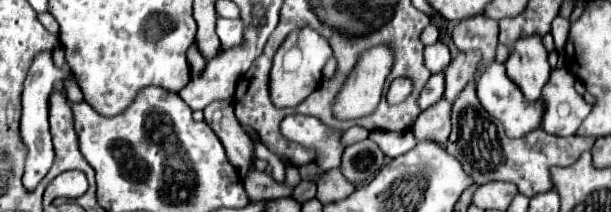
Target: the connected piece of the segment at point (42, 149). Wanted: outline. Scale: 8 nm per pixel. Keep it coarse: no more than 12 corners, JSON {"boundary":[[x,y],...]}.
{"boundary":[[53,50],[33,58],[23,86],[23,186],[33,192],[53,164],[47,102],[71,72]]}

